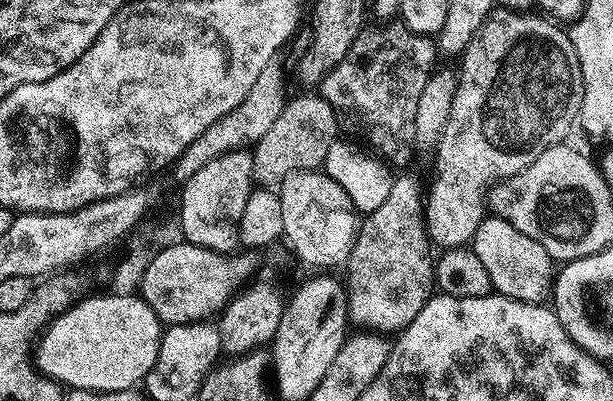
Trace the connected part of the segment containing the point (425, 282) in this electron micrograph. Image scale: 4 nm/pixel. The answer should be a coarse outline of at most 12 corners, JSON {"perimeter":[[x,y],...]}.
{"perimeter":[[395,176],[344,263],[349,320],[397,335],[435,292],[424,189]]}

